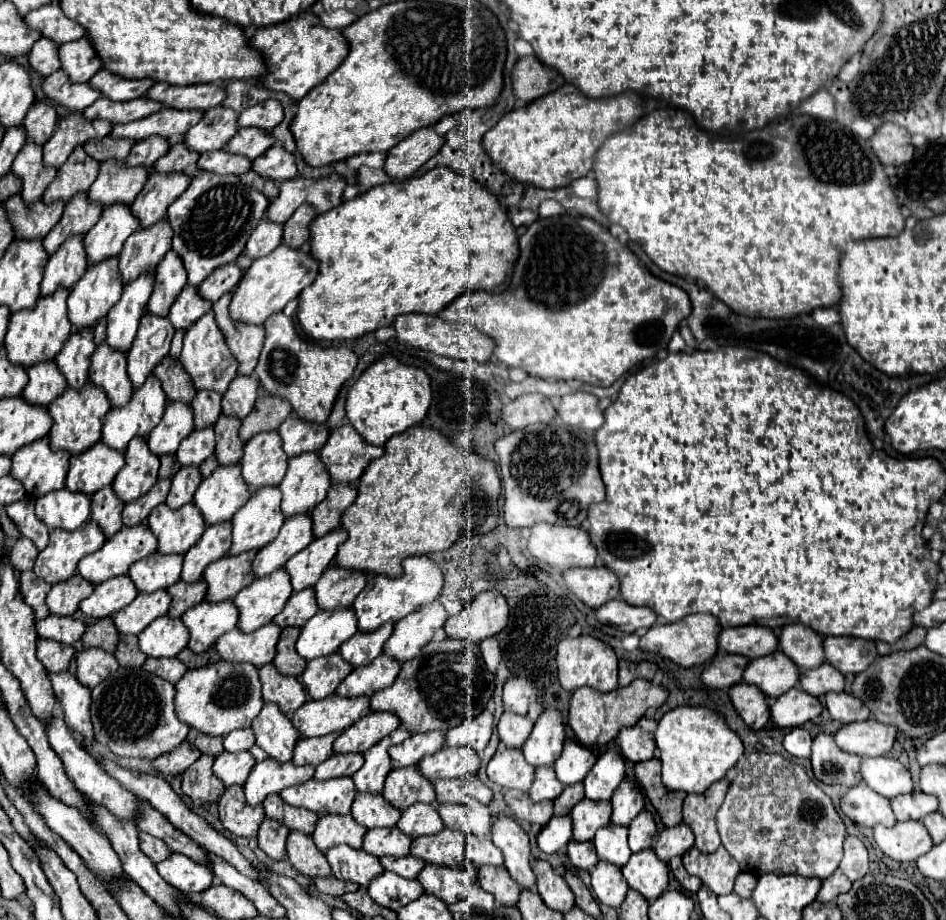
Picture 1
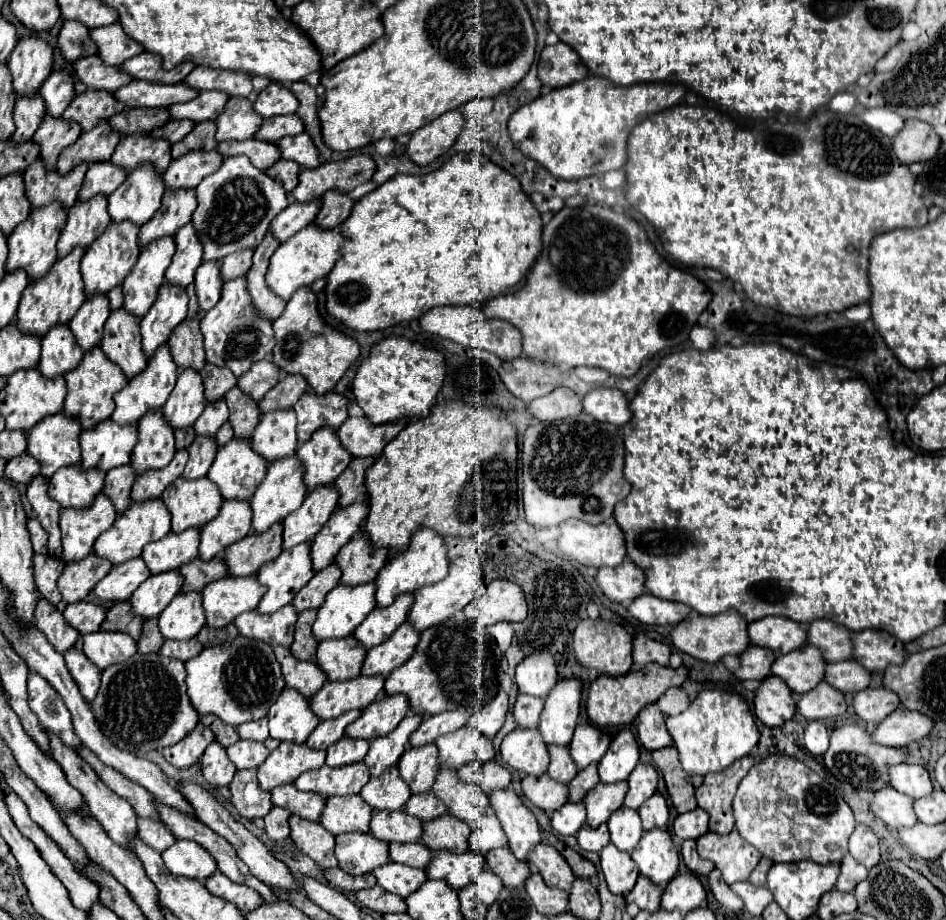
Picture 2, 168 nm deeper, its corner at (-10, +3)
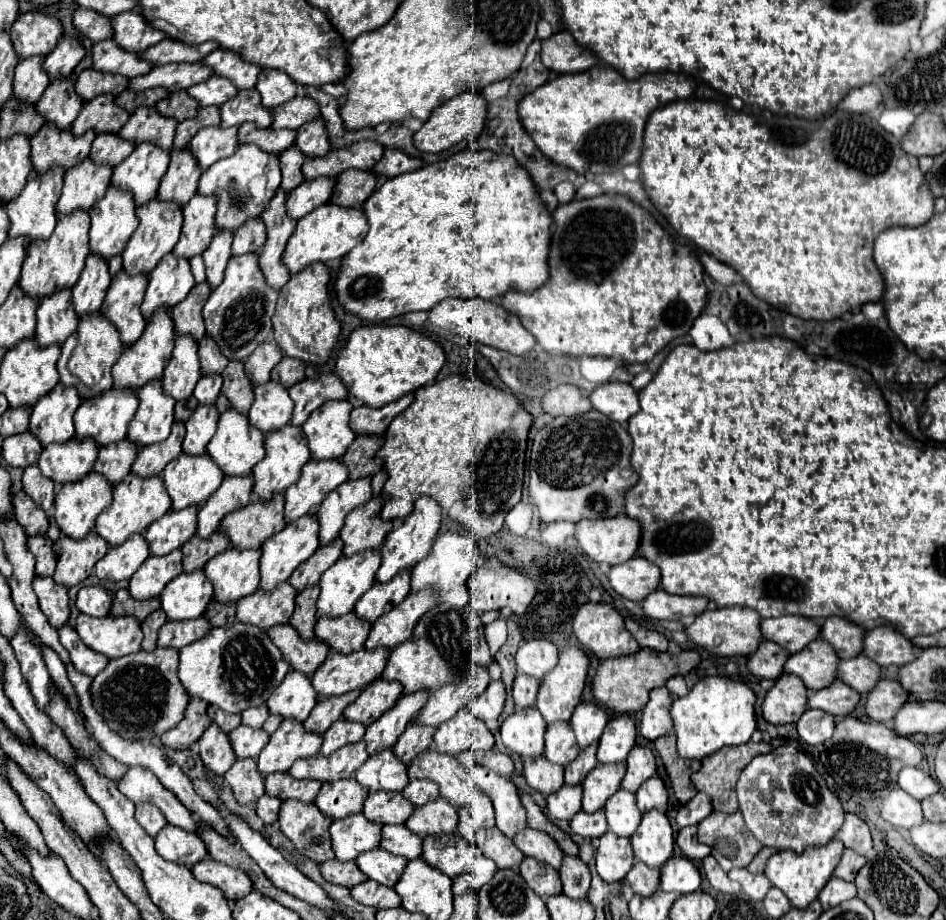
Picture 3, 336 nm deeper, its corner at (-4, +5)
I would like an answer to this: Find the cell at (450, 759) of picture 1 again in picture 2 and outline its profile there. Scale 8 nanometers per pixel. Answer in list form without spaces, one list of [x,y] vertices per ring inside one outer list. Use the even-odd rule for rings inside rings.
[[[466,726],[452,734],[440,736],[436,740],[436,746],[440,750],[440,766],[450,770],[458,770],[460,766],[474,760],[486,764],[496,754],[492,742],[484,738],[484,734],[480,734],[478,730],[466,730]]]

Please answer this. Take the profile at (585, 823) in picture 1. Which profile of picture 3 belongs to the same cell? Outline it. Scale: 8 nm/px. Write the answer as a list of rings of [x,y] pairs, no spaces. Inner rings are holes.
[[[626,762],[618,764],[598,764],[584,778],[584,800],[582,808],[586,812],[600,810],[606,800],[620,788],[620,780],[626,772]]]

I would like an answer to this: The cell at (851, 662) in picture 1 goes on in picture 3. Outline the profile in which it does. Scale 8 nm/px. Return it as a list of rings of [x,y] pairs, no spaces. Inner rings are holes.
[[[882,626],[866,632],[864,654],[880,666],[904,666],[916,658],[916,646],[896,628]]]

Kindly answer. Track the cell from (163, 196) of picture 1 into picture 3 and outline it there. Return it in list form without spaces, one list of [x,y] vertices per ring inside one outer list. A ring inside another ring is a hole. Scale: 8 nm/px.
[[[238,126],[200,128],[190,142],[190,150],[194,152],[200,168],[204,170],[210,168],[214,162],[234,154],[236,148],[238,148]]]

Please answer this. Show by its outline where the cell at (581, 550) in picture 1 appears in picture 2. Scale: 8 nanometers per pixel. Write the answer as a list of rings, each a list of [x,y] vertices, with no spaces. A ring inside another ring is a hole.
[[[576,518],[562,522],[558,550],[584,566],[618,566],[626,558],[622,530],[614,522],[590,526]]]

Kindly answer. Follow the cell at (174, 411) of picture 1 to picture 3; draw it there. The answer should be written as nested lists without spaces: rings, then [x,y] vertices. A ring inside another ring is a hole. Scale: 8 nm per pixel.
[[[190,334],[176,336],[172,358],[162,374],[164,392],[170,394],[174,400],[188,400],[196,382],[200,380],[200,362],[196,356],[196,348],[198,342]]]

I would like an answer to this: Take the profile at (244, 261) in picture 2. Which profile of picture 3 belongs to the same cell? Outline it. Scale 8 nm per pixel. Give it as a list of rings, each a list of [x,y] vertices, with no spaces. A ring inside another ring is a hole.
[[[252,218],[234,234],[232,256],[258,252],[264,242],[266,242],[266,224],[262,222],[262,218]]]

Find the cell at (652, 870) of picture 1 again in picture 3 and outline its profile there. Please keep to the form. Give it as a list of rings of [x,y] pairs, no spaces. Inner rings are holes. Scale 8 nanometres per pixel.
[[[654,808],[642,816],[638,830],[632,834],[632,848],[636,860],[650,868],[660,868],[672,856],[674,832],[662,810]]]

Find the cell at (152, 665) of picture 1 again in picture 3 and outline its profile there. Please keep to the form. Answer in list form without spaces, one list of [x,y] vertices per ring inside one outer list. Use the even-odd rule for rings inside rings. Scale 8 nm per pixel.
[[[198,616],[194,620],[180,620],[180,622],[166,622],[158,634],[158,646],[162,648],[182,648],[210,630],[210,622],[206,616]]]

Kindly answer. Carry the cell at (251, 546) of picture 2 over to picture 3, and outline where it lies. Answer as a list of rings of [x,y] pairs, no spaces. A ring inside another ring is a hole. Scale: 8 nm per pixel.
[[[274,494],[270,500],[252,498],[244,508],[222,518],[222,532],[228,534],[232,546],[260,548],[264,540],[280,532],[284,522],[284,494]]]

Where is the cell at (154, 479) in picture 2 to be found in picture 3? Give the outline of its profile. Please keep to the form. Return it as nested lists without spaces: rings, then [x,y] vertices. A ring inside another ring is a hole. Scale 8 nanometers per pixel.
[[[174,422],[174,428],[170,436],[158,444],[142,446],[136,454],[136,460],[132,464],[132,472],[138,476],[152,476],[160,474],[162,468],[174,460],[174,456],[180,454],[184,440],[184,422]]]

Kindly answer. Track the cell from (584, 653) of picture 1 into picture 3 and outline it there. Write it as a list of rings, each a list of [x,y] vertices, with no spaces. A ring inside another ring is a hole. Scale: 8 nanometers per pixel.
[[[582,604],[572,626],[580,644],[600,660],[636,654],[640,650],[634,636],[624,628],[624,618],[610,604]]]

